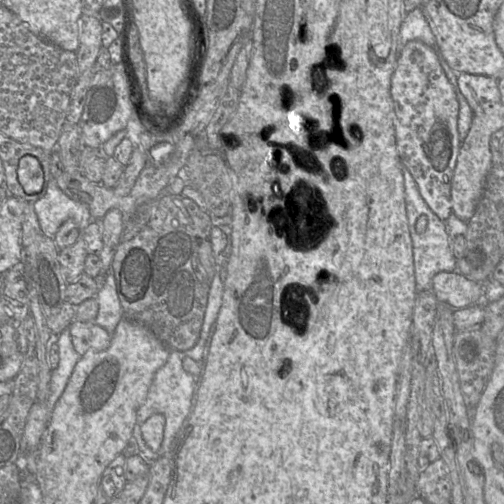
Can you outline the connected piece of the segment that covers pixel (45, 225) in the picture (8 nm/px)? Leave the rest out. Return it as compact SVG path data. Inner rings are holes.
M53 177L48 182L44 196L35 201L33 206L41 232L51 238L68 219L72 219L80 230L95 221L88 207L67 196Z

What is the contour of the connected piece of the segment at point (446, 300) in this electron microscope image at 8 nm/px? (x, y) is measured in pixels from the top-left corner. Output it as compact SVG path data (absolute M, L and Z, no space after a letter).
M439 272L433 277L432 291L440 304L462 309L482 302L484 287L459 272Z

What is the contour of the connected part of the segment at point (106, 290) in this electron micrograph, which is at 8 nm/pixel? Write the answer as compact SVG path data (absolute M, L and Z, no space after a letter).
M112 270L106 273L104 285L97 291L95 298L99 308L94 323L103 327L112 335L118 322L125 317L118 298L116 281Z

